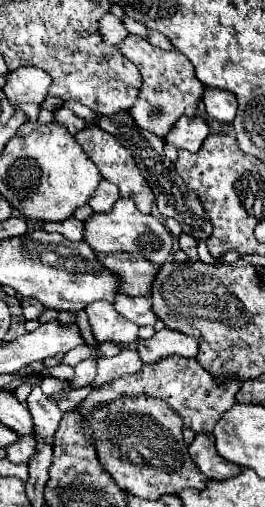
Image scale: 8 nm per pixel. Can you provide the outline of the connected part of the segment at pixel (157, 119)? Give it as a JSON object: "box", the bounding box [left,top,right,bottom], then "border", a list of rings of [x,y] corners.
{"box":[116,33,204,137],"border":[[[132,33],[126,39],[122,39],[116,47],[142,73],[140,97],[138,97],[136,105],[130,109],[138,127],[164,137],[170,131],[170,127],[176,123],[178,117],[182,117],[182,115],[196,117],[198,103],[202,101],[202,95],[204,95],[204,85],[196,79],[192,63],[188,63],[188,59],[180,51],[176,51],[176,49],[164,51],[164,49],[148,43],[144,37],[132,35]]]}

